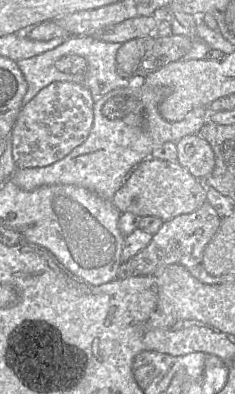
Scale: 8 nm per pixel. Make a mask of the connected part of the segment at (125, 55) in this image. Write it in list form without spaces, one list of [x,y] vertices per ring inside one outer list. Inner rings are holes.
[[[153,36],[139,37],[120,45],[115,55],[115,69],[122,78],[132,78],[145,52],[154,43]]]

